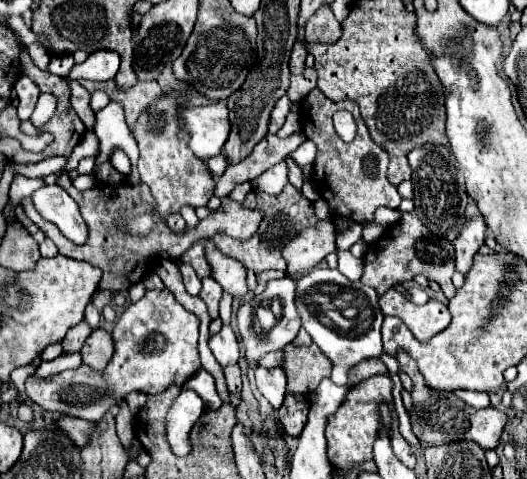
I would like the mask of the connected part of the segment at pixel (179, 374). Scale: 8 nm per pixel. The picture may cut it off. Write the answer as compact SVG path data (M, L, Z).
M147 291L143 299L129 305L113 329L115 353L105 371L93 371L81 365L71 371L47 379L29 377L25 381L25 391L47 411L81 417L89 421L99 421L119 399L125 399L131 391L141 391L147 395L161 393L171 385L183 387L193 373L201 369L199 353L199 319L179 305L171 291Z

